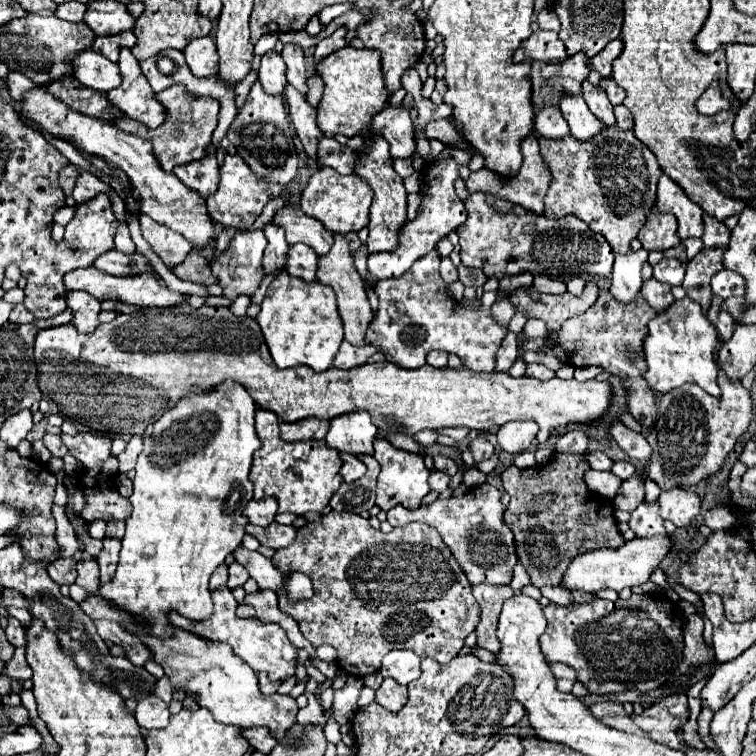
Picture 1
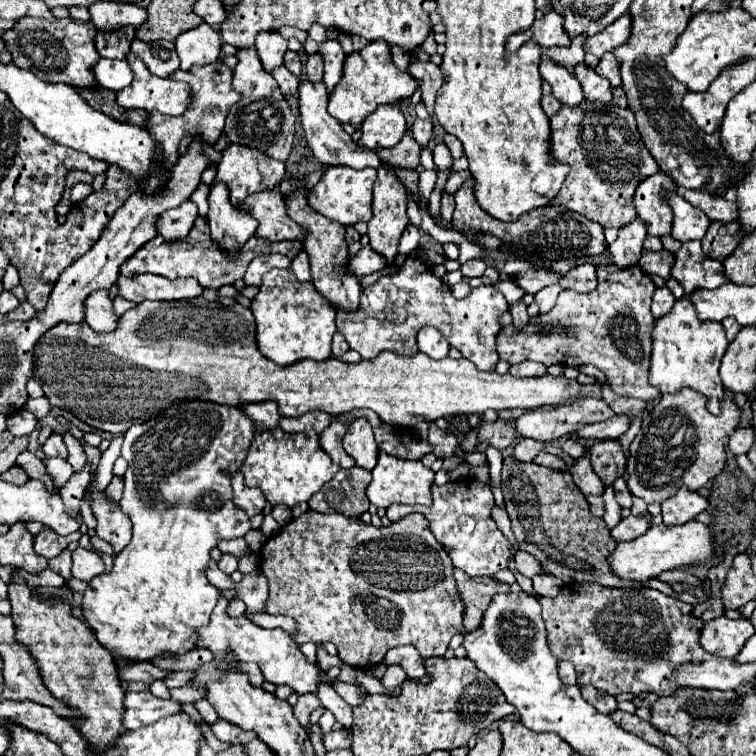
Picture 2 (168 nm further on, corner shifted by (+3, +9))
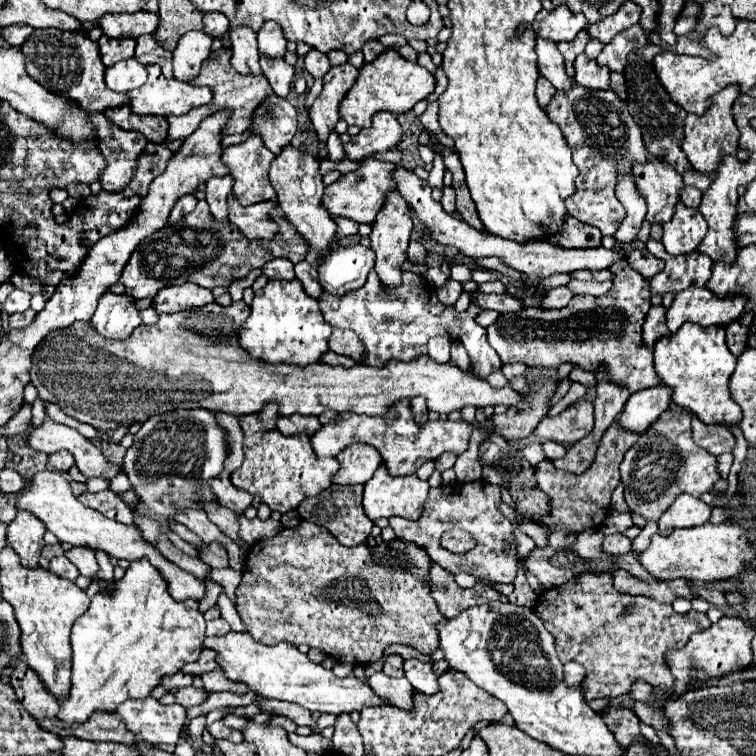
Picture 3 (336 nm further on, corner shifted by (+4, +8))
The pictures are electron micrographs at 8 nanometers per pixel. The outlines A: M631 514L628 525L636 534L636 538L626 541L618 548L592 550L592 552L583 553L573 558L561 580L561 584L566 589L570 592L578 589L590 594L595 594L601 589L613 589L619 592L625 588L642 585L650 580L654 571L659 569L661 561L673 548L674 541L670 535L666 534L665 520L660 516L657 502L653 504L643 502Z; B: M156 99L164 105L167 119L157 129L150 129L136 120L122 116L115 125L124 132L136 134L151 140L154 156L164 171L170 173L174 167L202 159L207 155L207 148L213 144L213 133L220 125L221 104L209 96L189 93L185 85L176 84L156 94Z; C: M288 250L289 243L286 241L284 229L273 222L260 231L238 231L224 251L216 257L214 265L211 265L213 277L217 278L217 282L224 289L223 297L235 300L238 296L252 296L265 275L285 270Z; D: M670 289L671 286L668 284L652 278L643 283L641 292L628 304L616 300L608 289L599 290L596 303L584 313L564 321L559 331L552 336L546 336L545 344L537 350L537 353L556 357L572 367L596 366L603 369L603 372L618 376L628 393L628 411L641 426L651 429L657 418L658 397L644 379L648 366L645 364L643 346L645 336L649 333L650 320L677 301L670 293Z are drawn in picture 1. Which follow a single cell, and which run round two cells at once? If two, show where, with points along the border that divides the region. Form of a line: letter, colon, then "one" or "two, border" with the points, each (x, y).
A: two, border (665, 534), (654, 534), (649, 537), (636, 538)
B: one
C: two, border (263, 230), (266, 246), (261, 256), (261, 264), (265, 274)
D: two, border (641, 292), (640, 294), (647, 304), (656, 313)

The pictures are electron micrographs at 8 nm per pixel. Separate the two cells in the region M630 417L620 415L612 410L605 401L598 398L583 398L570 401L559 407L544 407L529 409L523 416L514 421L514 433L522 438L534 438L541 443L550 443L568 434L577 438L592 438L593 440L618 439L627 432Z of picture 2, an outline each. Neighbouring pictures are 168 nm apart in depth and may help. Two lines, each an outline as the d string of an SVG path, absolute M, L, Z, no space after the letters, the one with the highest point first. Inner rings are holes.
M581 397L556 408L544 407L527 410L523 416L519 416L514 421L514 433L517 433L517 436L522 438L534 438L534 440L538 440L541 443L550 443L561 438L561 436L565 436L565 434L573 435L577 430L588 424L609 420L609 418L616 416L616 413L602 399Z
M616 413L616 416L604 422L588 424L577 430L577 438L592 438L593 440L618 439L627 432L630 425L630 417Z

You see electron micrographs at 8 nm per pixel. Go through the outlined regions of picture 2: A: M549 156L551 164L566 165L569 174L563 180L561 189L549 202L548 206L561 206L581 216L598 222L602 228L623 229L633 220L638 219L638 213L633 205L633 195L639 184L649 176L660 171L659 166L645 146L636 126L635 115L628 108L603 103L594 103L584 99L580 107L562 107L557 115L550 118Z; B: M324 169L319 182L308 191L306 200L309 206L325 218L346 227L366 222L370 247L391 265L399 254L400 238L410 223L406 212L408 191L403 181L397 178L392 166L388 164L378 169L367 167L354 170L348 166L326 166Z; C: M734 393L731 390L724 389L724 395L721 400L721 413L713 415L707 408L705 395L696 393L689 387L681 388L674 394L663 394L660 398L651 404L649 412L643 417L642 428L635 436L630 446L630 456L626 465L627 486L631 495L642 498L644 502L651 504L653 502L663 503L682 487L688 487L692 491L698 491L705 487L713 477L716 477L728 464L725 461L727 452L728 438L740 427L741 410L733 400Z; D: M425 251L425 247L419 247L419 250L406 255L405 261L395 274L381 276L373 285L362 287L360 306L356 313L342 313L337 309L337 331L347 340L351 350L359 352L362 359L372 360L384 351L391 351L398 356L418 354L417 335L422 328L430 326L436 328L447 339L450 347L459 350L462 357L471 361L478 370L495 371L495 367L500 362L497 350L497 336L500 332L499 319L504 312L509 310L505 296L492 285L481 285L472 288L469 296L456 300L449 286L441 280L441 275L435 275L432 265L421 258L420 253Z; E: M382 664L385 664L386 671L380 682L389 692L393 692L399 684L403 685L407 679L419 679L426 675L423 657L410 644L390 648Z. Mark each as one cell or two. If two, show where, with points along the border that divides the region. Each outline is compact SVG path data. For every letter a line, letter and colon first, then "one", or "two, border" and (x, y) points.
A: one
B: two, border (377, 169), (371, 188), (371, 217), (367, 222)
C: one
D: one
E: two, border (386, 667), (392, 664), (398, 665), (408, 678)

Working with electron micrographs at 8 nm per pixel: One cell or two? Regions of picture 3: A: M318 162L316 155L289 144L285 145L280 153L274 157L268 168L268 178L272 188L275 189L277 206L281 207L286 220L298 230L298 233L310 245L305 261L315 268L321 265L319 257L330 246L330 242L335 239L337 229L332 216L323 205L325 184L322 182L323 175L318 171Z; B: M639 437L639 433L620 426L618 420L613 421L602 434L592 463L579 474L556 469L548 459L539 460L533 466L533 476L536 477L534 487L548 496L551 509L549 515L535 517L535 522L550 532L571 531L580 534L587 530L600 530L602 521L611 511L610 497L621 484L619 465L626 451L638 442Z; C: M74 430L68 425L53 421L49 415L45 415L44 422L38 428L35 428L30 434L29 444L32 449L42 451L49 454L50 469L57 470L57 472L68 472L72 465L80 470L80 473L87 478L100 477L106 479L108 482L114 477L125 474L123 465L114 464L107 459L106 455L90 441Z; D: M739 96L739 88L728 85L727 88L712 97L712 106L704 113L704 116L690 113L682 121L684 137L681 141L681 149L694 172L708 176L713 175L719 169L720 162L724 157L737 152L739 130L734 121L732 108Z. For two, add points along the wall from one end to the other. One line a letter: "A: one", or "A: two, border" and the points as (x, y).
A: one
B: one
C: two, border (49, 454), (64, 449), (73, 457), (75, 463)
D: one

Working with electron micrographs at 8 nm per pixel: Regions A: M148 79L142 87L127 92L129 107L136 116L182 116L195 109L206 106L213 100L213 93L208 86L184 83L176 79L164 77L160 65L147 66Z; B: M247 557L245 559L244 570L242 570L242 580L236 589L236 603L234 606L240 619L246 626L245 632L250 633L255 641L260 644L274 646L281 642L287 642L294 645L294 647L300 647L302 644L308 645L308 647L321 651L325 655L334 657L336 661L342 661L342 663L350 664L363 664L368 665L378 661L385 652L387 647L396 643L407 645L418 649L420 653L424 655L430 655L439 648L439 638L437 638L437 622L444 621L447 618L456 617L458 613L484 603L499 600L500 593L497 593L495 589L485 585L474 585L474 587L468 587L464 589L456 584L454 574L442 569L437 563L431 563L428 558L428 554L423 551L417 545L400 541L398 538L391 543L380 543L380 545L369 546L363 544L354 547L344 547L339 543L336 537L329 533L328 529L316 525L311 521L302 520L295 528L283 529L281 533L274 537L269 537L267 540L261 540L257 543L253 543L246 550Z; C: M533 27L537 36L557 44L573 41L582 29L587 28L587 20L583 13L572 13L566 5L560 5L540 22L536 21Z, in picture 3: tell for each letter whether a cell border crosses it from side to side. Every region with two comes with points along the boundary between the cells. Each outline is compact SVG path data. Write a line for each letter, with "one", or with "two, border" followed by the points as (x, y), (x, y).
A: one
B: two, border (431, 563), (428, 566), (426, 586), (428, 594), (446, 618)
C: one

